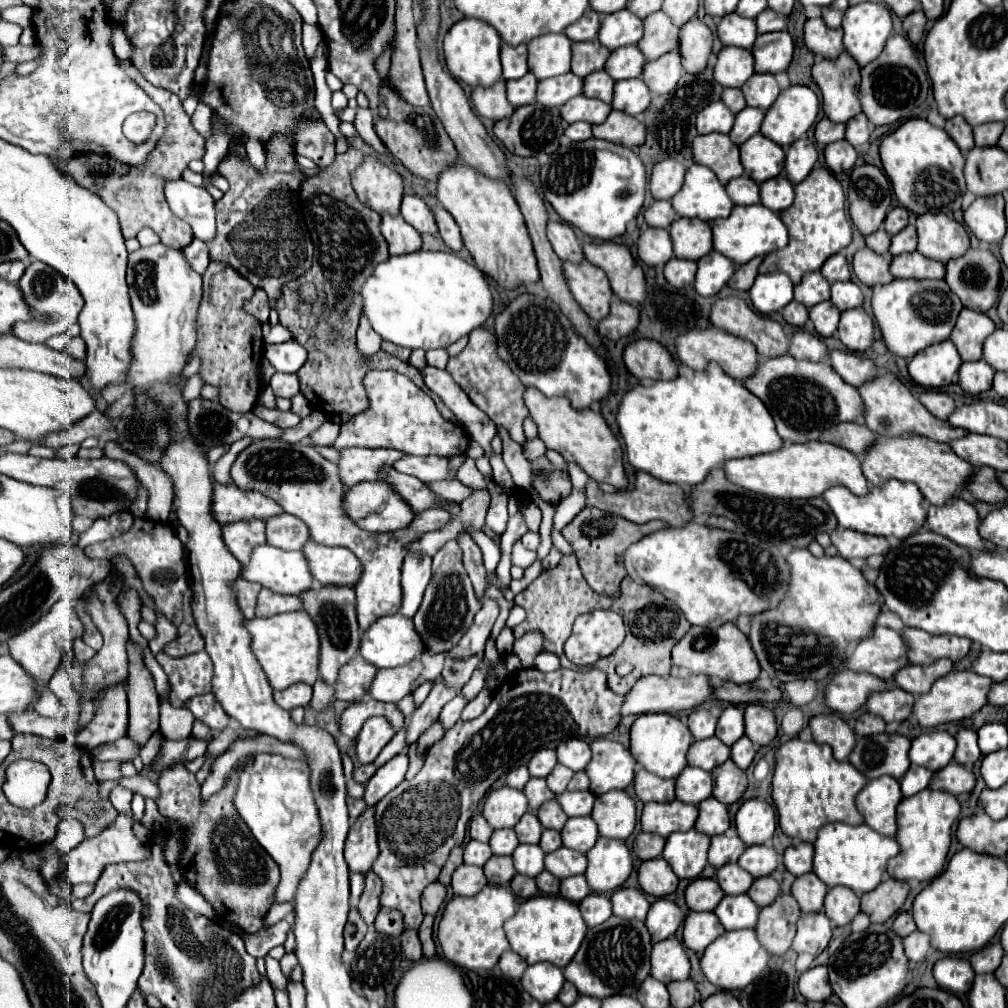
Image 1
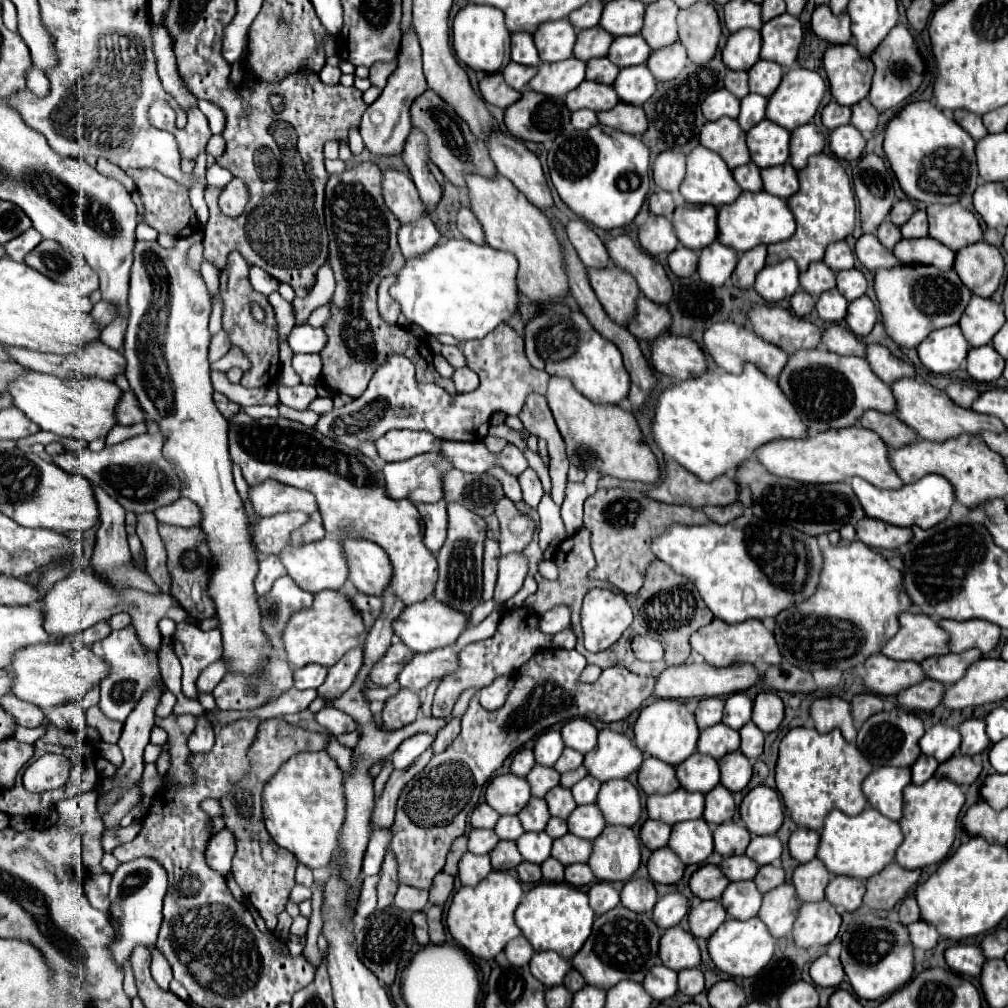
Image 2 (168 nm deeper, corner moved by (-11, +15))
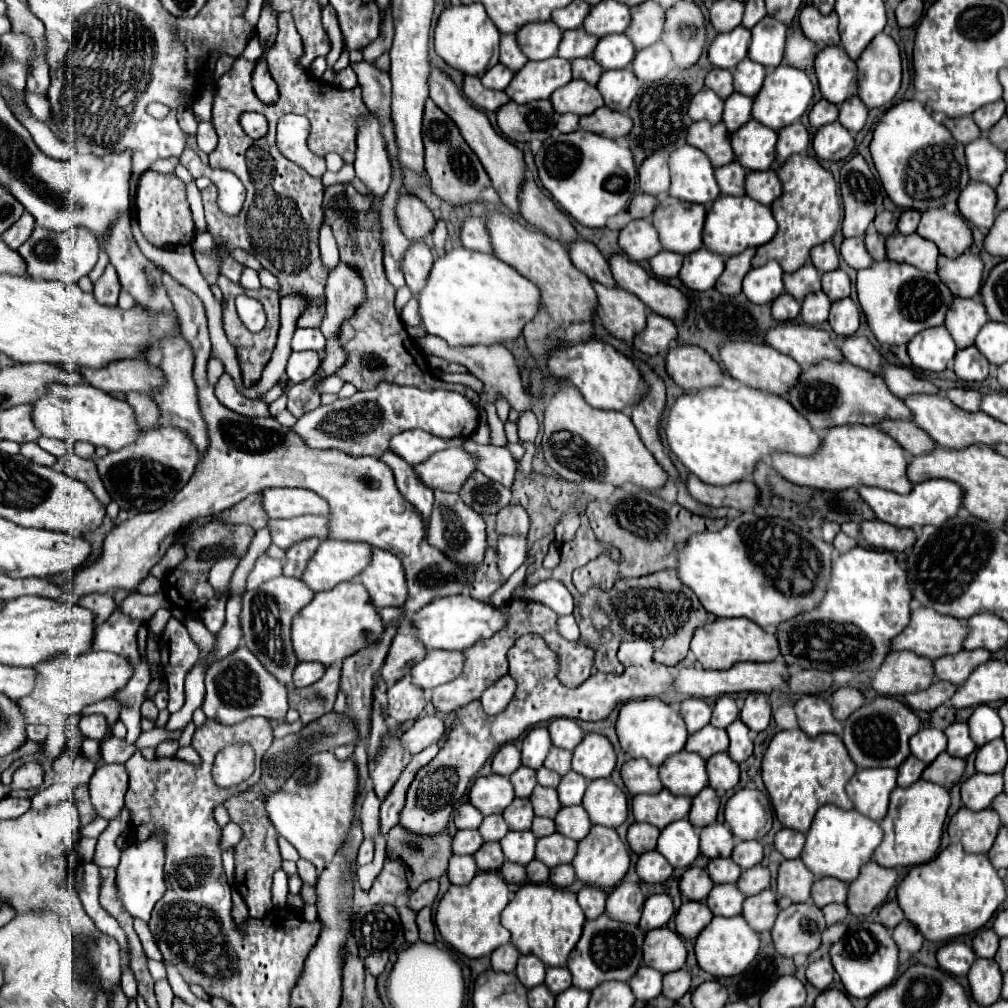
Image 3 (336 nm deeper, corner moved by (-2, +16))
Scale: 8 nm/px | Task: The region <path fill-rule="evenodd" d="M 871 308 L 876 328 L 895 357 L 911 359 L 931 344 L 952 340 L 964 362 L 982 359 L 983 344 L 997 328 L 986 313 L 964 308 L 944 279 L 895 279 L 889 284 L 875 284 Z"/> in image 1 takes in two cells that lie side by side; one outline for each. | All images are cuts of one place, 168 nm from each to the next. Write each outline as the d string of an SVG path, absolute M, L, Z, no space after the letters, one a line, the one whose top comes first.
M895 279L889 284L875 284L872 289L871 308L876 328L882 333L882 340L895 357L911 359L931 344L949 340L960 311L964 309L960 298L952 292L944 279Z
M964 308L958 315L950 340L956 345L964 362L982 359L983 344L997 330L994 321L986 313Z

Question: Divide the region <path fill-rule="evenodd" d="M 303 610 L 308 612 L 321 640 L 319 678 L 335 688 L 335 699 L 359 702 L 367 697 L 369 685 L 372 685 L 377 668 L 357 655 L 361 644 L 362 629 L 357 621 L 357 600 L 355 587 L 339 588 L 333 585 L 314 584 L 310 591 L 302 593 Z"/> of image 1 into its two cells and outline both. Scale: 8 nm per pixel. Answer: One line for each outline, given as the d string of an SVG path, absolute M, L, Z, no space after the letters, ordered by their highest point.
M314 584L310 591L302 593L299 597L303 610L308 612L320 635L319 678L334 687L340 669L355 658L360 649L362 629L359 628L357 621L355 587L339 588L333 585Z
M359 655L355 656L340 669L337 682L334 685L335 699L350 703L364 699L368 696L369 685L372 685L376 673L377 668L373 667L366 659L361 659Z

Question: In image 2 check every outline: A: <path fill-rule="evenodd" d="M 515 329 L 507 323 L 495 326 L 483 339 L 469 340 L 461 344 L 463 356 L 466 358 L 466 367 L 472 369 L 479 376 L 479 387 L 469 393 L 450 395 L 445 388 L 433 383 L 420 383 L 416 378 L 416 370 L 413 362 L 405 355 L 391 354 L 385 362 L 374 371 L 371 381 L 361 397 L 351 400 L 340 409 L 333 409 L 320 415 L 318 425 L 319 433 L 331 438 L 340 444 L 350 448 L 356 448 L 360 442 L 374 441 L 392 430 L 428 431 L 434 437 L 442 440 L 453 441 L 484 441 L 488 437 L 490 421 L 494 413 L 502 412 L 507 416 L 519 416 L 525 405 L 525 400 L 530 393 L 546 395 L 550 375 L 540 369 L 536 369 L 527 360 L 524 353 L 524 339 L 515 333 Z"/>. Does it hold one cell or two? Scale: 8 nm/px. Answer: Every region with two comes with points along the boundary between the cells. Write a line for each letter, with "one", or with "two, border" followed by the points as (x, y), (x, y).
A: one

